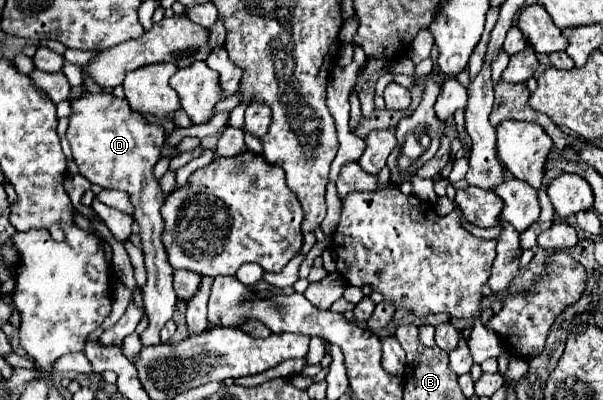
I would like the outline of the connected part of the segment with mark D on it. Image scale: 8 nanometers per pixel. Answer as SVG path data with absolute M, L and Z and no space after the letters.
M84 91L82 97L72 99L72 113L66 139L72 147L72 155L80 175L84 175L94 185L102 185L106 189L122 189L132 195L134 219L140 223L140 239L148 271L148 283L142 289L144 309L148 313L148 329L140 335L140 341L144 347L154 347L160 343L160 329L166 321L172 319L176 309L176 293L172 289L172 267L168 263L164 245L160 243L160 203L164 201L164 195L152 175L152 167L160 159L160 149L164 145L166 131L162 125L154 125L136 111L132 111L126 99L118 99L112 93Z

